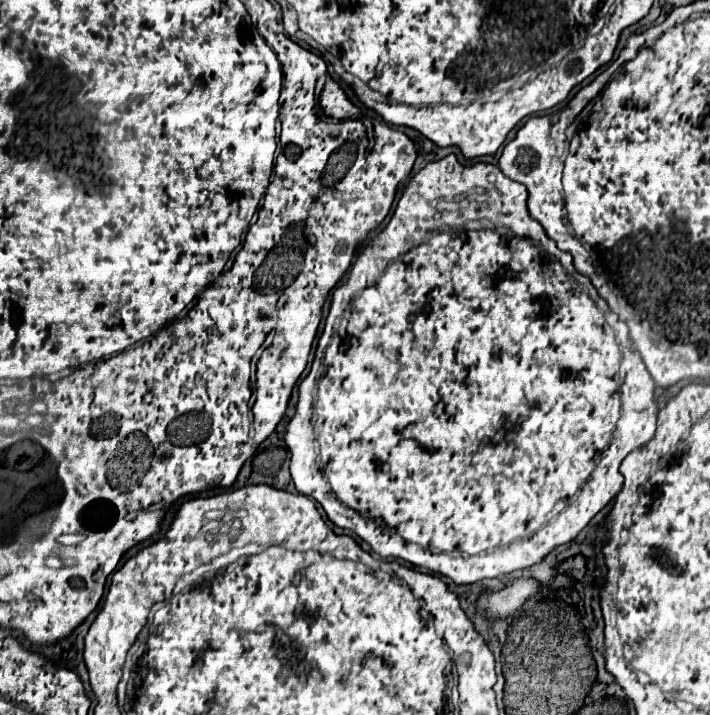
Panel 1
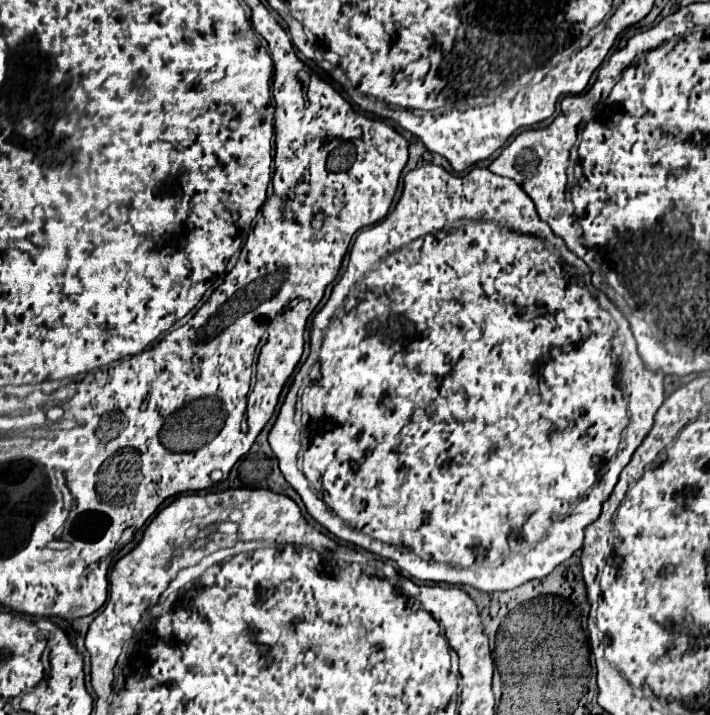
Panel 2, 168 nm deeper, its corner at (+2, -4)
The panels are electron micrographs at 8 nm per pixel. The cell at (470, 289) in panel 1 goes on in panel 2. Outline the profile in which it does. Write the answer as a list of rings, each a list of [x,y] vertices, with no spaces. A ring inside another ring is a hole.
[[[426,164],[416,170],[410,170],[404,178],[404,192],[398,204],[394,206],[394,210],[390,210],[388,216],[378,224],[370,226],[368,230],[362,230],[358,236],[350,250],[346,272],[334,284],[328,302],[312,320],[312,328],[310,328],[312,350],[306,362],[302,364],[300,372],[296,374],[282,402],[280,414],[272,430],[268,432],[270,448],[278,458],[284,478],[302,496],[308,514],[330,534],[350,544],[362,546],[364,550],[374,552],[383,559],[393,561],[399,569],[410,572],[418,580],[470,585],[484,592],[494,592],[494,590],[512,590],[534,578],[548,576],[558,564],[562,564],[576,550],[582,548],[586,526],[600,516],[602,502],[612,494],[618,482],[618,474],[630,462],[634,450],[648,436],[654,424],[654,414],[664,402],[664,374],[652,372],[642,364],[636,352],[636,340],[630,332],[627,318],[612,301],[607,309],[600,306],[598,298],[590,290],[590,274],[592,274],[590,268],[574,252],[570,252],[562,240],[558,240],[558,236],[552,232],[552,228],[546,222],[538,218],[534,202],[528,198],[528,194],[510,178],[500,178],[492,174],[488,168],[472,168],[466,176],[452,176],[442,166],[434,166],[434,164]],[[390,252],[392,256],[388,256]],[[344,290],[348,292],[342,296]],[[316,352],[318,352],[318,360],[316,360]],[[624,352],[628,352],[628,364]],[[622,370],[628,372],[628,386],[624,386]],[[306,374],[308,374],[308,386],[302,384]],[[300,386],[302,386],[302,396],[300,396],[302,416],[296,426],[294,406],[298,400]],[[624,388],[628,394],[624,392]],[[296,434],[300,442],[296,440]],[[622,434],[624,434],[624,442],[622,442]],[[300,444],[302,444],[302,452],[300,452]],[[298,452],[300,452],[300,466],[298,466]],[[300,470],[306,476],[306,480],[300,474]],[[308,482],[324,502],[312,492],[312,488],[308,488]],[[580,492],[582,492],[582,500],[580,500]],[[534,518],[536,518],[536,532],[530,530]],[[390,544],[396,548],[392,548]],[[452,568],[468,568],[468,570],[452,570]]]

